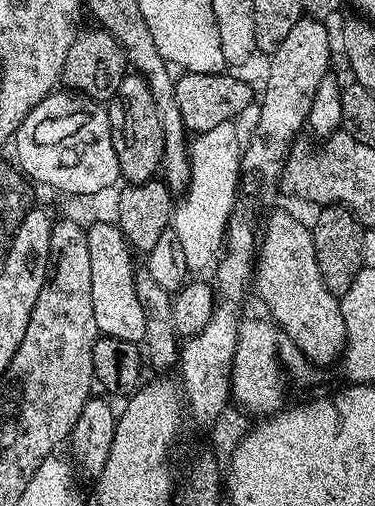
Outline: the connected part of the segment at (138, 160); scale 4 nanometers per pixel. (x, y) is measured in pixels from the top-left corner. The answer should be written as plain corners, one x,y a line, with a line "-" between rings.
134,71
128,72
127,77
121,79
121,87
117,87
110,101
106,102
105,108
109,115
113,151
117,151
120,178
133,185
152,180
160,172
163,163
165,139
161,131
161,119
157,115
157,103
153,103
147,78

